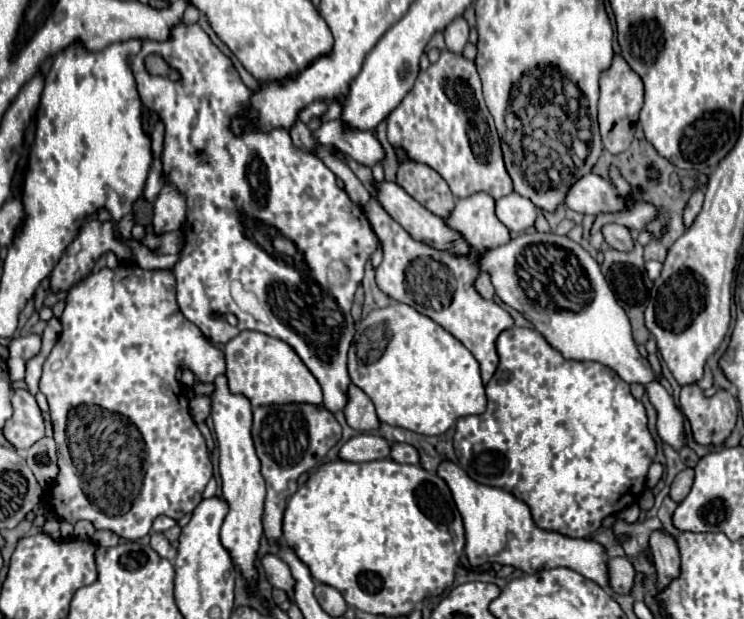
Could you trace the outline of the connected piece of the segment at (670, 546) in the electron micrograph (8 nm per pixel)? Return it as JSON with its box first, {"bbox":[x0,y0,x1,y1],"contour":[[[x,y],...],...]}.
{"bbox":[649,531,679,589],"contour":[[[653,531],[649,539],[657,569],[657,589],[663,589],[673,577],[679,575],[679,547],[667,531]]]}

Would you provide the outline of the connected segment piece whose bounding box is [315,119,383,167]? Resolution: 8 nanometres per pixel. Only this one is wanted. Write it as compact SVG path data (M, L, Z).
M343 119L325 121L317 131L315 137L325 147L335 147L343 151L347 157L357 159L363 165L373 167L377 161L383 159L383 149L377 137L371 131L351 129Z

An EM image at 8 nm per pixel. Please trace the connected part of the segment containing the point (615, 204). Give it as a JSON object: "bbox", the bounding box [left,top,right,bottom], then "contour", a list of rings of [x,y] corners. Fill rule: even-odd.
{"bbox":[565,173,625,215],"contour":[[[587,173],[587,177],[581,177],[575,181],[575,185],[571,185],[565,197],[565,205],[583,215],[599,215],[625,209],[623,201],[617,197],[615,187],[595,173]]]}

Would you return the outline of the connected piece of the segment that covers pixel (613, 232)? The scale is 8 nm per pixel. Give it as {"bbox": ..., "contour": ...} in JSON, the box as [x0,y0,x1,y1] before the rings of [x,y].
{"bbox":[601,223,633,251],"contour":[[[609,223],[609,225],[603,225],[601,229],[605,241],[613,247],[613,249],[619,249],[619,251],[629,251],[633,247],[633,239],[629,235],[629,229],[623,227],[623,225],[617,225],[617,223]]]}

